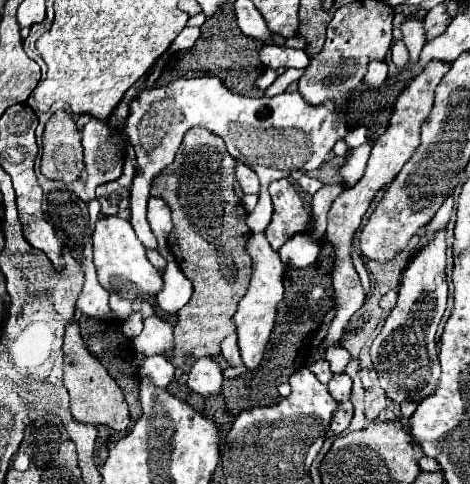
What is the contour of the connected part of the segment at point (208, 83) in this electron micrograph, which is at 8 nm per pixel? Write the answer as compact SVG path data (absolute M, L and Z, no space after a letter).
M217 76L181 78L157 88L145 86L131 102L129 118L123 126L123 136L131 136L129 142L135 148L135 160L139 164L131 186L131 224L145 248L157 248L157 240L147 222L147 200L151 196L153 178L173 162L185 132L193 126L203 126L221 136L229 154L257 172L261 182L259 204L247 216L247 226L253 234L265 232L273 216L267 186L273 180L287 178L291 170L319 168L321 162L327 160L333 144L347 134L345 116L339 116L333 104L309 106L299 92L283 92L273 98L247 98L233 94Z

